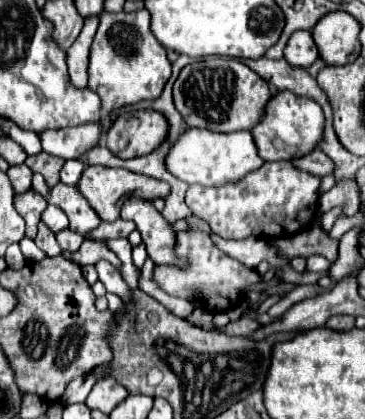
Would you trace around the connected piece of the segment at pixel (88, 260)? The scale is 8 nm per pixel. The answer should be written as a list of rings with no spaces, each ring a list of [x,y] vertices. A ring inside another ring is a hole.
[[[95,240],[95,242],[83,242],[83,246],[79,248],[79,252],[77,254],[67,254],[67,252],[63,252],[67,258],[71,258],[73,262],[77,262],[77,264],[95,264],[97,262],[97,256],[99,258],[103,258],[103,260],[109,260],[117,270],[119,270],[119,266],[121,266],[121,262],[119,262],[119,258],[105,246],[105,242],[103,240]]]

